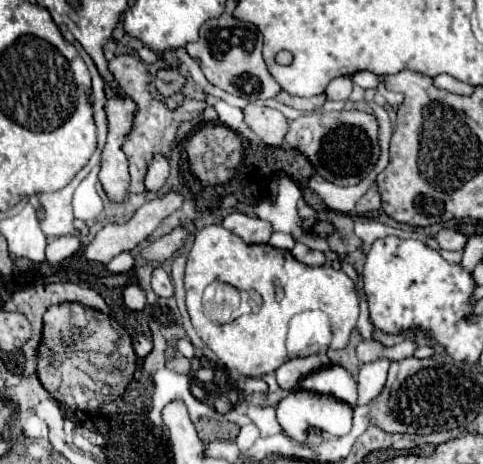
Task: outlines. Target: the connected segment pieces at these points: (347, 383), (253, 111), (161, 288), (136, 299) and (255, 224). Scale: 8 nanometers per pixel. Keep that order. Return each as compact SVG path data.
M330 365L330 367L324 367L320 371L310 373L308 377L302 379L300 387L308 389L308 391L332 395L332 397L336 397L352 407L356 407L356 401L358 401L356 381L340 365Z
M250 103L244 107L244 123L266 143L272 147L280 147L284 143L284 135L288 131L288 121L278 109L260 107Z
M156 267L152 273L152 289L160 297L172 297L174 295L174 285L170 281L170 275L162 267Z
M130 283L130 285L126 285L126 289L122 291L122 299L124 299L124 305L126 305L128 309L140 311L140 309L144 309L144 305L146 305L146 291L144 291L140 285Z
M230 213L224 219L224 229L244 239L244 243L268 243L270 239L270 223L244 213Z

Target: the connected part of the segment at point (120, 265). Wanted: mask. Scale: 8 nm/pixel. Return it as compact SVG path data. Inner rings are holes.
M122 251L106 267L110 271L114 271L114 273L126 273L126 271L130 271L134 267L134 255L130 251Z

